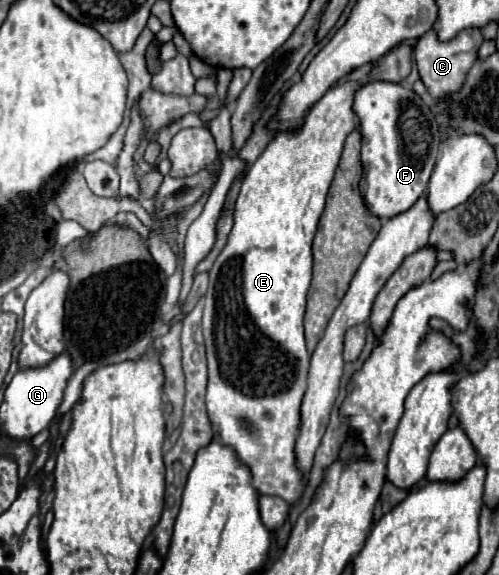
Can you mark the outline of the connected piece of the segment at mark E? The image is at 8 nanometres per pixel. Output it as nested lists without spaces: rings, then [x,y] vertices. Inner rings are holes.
[[[356,82],[330,88],[302,118],[300,126],[276,132],[250,166],[236,200],[234,228],[210,270],[210,286],[204,296],[202,332],[208,358],[206,412],[212,422],[212,432],[250,470],[250,484],[260,494],[280,496],[288,504],[294,504],[306,486],[306,478],[294,464],[294,440],[300,426],[300,402],[306,392],[310,366],[310,354],[304,344],[304,308],[314,264],[312,242],[344,138],[354,130],[352,96],[356,88]]]

